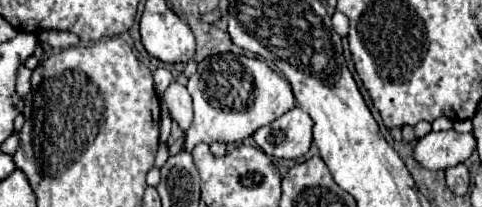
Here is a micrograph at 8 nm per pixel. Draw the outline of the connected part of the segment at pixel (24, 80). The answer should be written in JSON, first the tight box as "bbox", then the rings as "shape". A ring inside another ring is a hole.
{"bbox":[17,64,31,96],"shape":[[[21,64],[21,68],[17,70],[17,94],[19,96],[27,96],[31,90],[31,70]]]}

